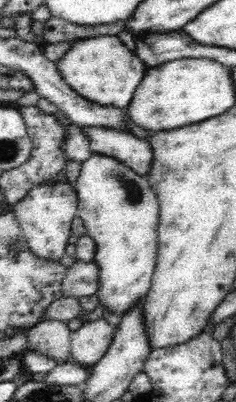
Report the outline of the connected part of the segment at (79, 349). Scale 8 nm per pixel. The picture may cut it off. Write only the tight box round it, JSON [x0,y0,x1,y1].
[70,317,116,369]

